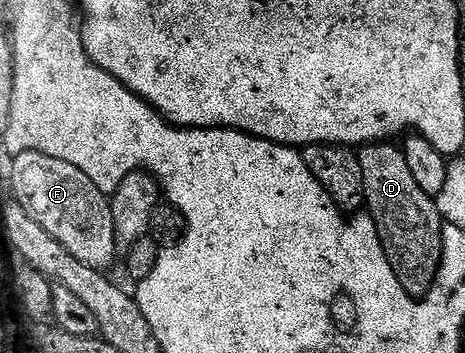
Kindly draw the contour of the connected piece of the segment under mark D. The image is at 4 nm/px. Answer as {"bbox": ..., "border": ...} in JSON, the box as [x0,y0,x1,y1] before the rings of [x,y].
{"bbox":[357,141,444,297],"border":[[[388,141],[366,144],[357,152],[364,178],[365,208],[380,233],[384,253],[400,285],[415,297],[427,295],[438,276],[442,260],[444,220],[437,200],[425,193],[409,172],[401,148]]]}

